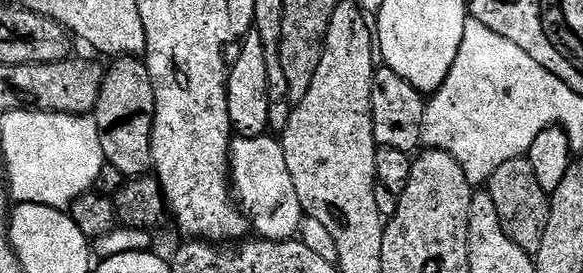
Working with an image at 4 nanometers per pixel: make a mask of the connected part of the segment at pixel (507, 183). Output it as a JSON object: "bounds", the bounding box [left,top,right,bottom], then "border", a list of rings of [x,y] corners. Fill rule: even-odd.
{"bounds":[488,156,550,255],"border":[[[529,156],[508,159],[508,163],[500,163],[488,182],[488,192],[492,203],[496,203],[496,215],[500,215],[500,223],[516,243],[531,255],[540,251],[540,242],[544,239],[544,231],[548,227],[548,211],[550,210],[550,199],[540,187],[536,179],[536,171],[532,171],[532,163]]]}

